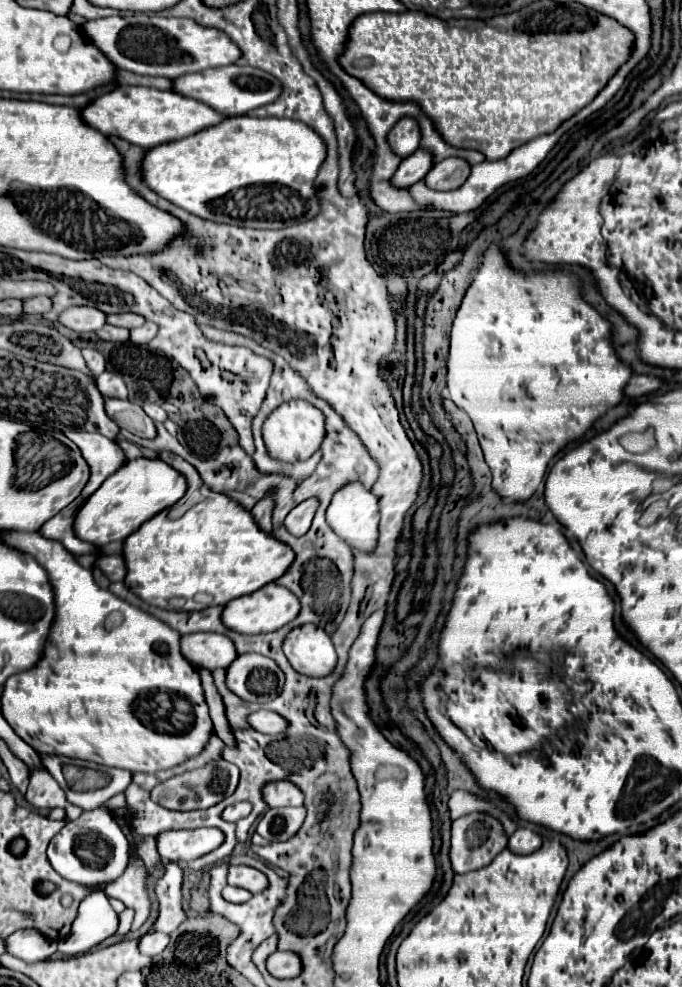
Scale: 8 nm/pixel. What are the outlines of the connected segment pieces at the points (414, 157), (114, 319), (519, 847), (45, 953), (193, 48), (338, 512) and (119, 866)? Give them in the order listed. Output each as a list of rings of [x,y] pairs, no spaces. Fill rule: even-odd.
[[[418,148],[414,154],[410,154],[408,158],[402,160],[400,168],[396,170],[396,174],[392,178],[394,186],[406,188],[406,186],[412,186],[418,180],[424,180],[426,174],[430,172],[432,164],[434,164],[434,154],[430,154],[430,150]]]
[[[128,312],[128,314],[110,314],[108,316],[108,324],[112,324],[112,326],[124,326],[124,328],[136,328],[136,326],[142,326],[146,320],[140,316],[140,314],[132,314],[132,312]]]
[[[518,828],[508,840],[508,848],[516,854],[530,854],[540,846],[542,846],[542,836],[530,828]]]
[[[18,930],[6,938],[8,954],[24,960],[24,962],[38,962],[46,960],[56,952],[56,942],[38,934],[38,930]]]
[[[112,16],[90,20],[82,26],[82,32],[94,42],[120,70],[130,70],[146,76],[180,78],[184,74],[202,72],[208,68],[230,66],[242,58],[242,52],[222,30],[210,26],[198,26],[190,18],[164,18],[164,16]]]
[[[352,482],[338,490],[326,510],[326,520],[330,528],[350,546],[366,554],[374,552],[378,546],[378,498],[368,492],[362,484]]]
[[[102,806],[102,810],[88,810],[82,812],[80,818],[70,820],[52,840],[48,846],[48,860],[58,874],[66,880],[78,884],[108,884],[120,878],[128,864],[128,850],[130,844],[120,828],[120,824],[110,816],[110,810]]]

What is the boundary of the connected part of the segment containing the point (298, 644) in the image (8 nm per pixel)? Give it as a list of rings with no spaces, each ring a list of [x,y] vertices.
[[[314,624],[294,628],[284,640],[284,654],[296,672],[310,678],[324,678],[338,664],[330,636]]]

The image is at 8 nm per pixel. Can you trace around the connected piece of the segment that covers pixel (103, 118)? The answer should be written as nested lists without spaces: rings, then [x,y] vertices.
[[[116,86],[112,92],[106,92],[98,100],[88,104],[80,114],[86,124],[94,126],[102,134],[120,136],[144,148],[154,148],[166,142],[188,138],[192,134],[198,134],[204,128],[216,126],[218,122],[226,120],[224,114],[220,114],[218,110],[210,108],[200,100],[182,96],[172,90],[164,92],[156,88],[144,88],[144,86]]]

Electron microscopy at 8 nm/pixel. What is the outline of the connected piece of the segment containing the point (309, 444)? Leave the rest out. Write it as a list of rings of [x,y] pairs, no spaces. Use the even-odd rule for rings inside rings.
[[[290,400],[280,404],[264,422],[264,442],[272,458],[294,462],[310,458],[322,444],[324,438],[324,416],[322,412],[306,400]]]

